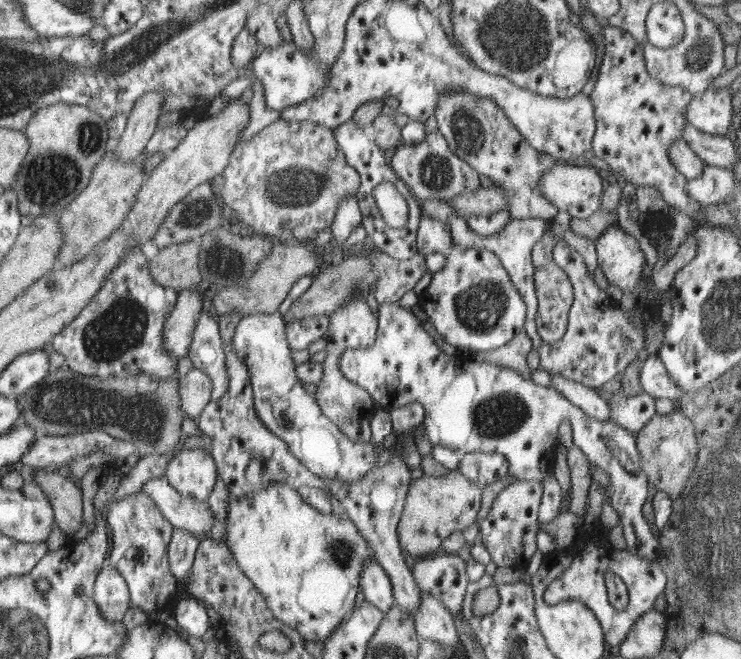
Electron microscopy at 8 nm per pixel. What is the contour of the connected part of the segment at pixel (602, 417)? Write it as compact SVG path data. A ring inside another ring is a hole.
M552 374L552 383L554 384L552 388L562 393L562 396L569 398L574 406L582 409L592 418L596 418L600 422L610 421L610 405L593 389L580 384L580 382L566 380L560 374Z

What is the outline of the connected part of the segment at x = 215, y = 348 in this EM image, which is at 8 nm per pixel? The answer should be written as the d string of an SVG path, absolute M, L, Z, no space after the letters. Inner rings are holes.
M202 310L198 314L198 322L187 355L195 368L205 371L210 376L213 382L210 401L211 404L216 404L228 390L228 369L223 340L220 340L218 334L218 324L208 313L210 312Z

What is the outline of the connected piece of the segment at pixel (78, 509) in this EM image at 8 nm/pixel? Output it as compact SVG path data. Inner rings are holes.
M49 469L35 470L35 480L50 497L54 508L54 520L63 534L72 537L82 528L82 491L68 477Z

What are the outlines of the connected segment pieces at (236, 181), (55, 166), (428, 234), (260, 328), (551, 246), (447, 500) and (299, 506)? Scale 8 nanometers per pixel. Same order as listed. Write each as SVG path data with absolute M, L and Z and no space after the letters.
M279 118L249 140L242 140L232 152L229 165L214 178L212 185L225 199L226 206L232 209L233 218L250 229L277 242L305 242L316 238L322 230L331 229L338 205L357 195L361 176L346 160L333 129L313 121L290 121L290 130L286 130L286 120Z
M58 102L58 104L39 109L34 117L30 118L23 132L29 138L31 150L23 163L17 182L12 187L20 200L18 206L20 206L21 215L36 218L59 214L66 205L70 205L70 202L85 191L93 177L94 170L102 162L106 146L108 146L106 121L100 114L96 114L86 106Z
M424 218L419 223L418 249L425 255L442 252L446 256L444 267L432 274L430 286L424 291L426 312L430 322L444 340L460 348L494 350L504 346L525 328L525 300L515 287L501 259L488 248L462 249L454 245L448 223Z
M279 312L250 314L240 319L231 338L236 356L248 368L254 408L262 423L284 443L288 443L290 453L308 470L330 480L340 480L342 484L363 480L376 468L390 463L392 456L389 449L380 452L371 442L349 440L330 418L322 414L316 398L310 398L308 390L302 388L304 382L300 384L284 330L286 326Z
M559 211L557 216L550 220L551 226L549 230L545 230L545 234L540 237L540 240L533 246L532 261L533 261L533 280L536 285L537 294L537 330L541 335L542 340L547 343L557 341L564 336L567 329L567 320L569 310L573 303L573 286L569 279L568 272L564 268L558 266L556 262L555 249L558 244L558 238L560 242L564 240L572 250L578 250L582 256L584 256L584 262L586 262L586 268L588 268L588 274L594 276L594 270L597 266L597 246L594 240L590 240L584 236L578 236L572 232L570 222L572 217L565 211Z
M458 470L444 477L422 476L412 480L405 500L404 512L397 526L401 547L409 559L434 554L453 532L466 530L477 521L481 510L482 486L472 482Z
M270 482L268 486L264 486L264 490L260 492L254 492L254 494L248 494L248 496L234 496L230 493L227 516L226 516L226 543L230 547L230 551L234 554L234 559L238 561L238 565L245 571L246 577L250 578L250 581L254 582L254 585L258 586L258 590L265 595L266 602L268 602L272 614L286 626L296 630L303 636L305 641L324 641L328 639L333 631L338 628L342 620L348 618L357 606L357 602L361 597L361 578L362 569L364 569L364 563L368 559L374 559L374 550L368 546L366 538L362 538L362 534L358 532L358 526L345 516L334 516L331 514L324 514L321 511L306 503L302 496L298 494L298 491L294 490L292 486L288 484L280 484L280 482Z

